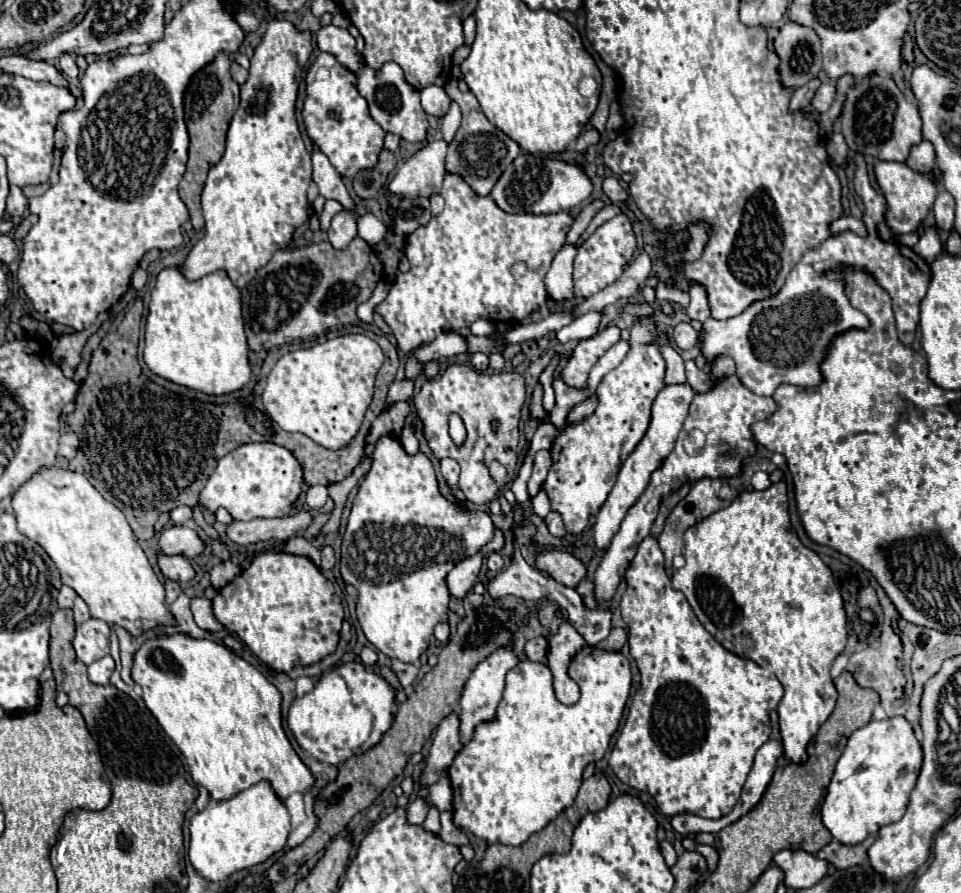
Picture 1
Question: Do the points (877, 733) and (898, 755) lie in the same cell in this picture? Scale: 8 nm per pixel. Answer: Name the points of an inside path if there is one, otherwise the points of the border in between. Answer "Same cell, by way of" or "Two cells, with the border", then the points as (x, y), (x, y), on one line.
Same cell, by way of (885, 746)

